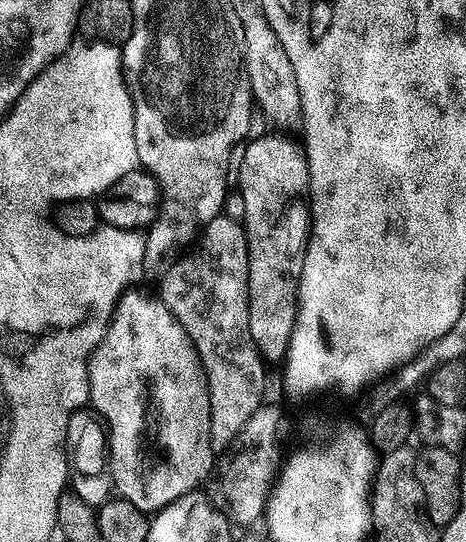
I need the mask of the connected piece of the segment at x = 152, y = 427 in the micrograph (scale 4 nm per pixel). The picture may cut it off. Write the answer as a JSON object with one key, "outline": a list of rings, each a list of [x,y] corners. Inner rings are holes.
{"outline":[[[127,289],[115,302],[115,311],[111,314],[111,323],[99,343],[94,344],[91,358],[87,360],[87,380],[89,381],[89,403],[101,416],[107,435],[143,435],[143,441],[149,441],[153,435],[161,435],[161,451],[169,449],[169,459],[165,459],[165,469],[159,469],[159,475],[165,477],[165,483],[159,487],[145,485],[145,475],[153,475],[151,469],[139,469],[139,477],[135,483],[125,483],[118,490],[122,498],[148,513],[154,513],[168,507],[177,497],[196,490],[203,478],[212,474],[217,463],[216,448],[211,446],[209,433],[209,389],[207,374],[203,371],[203,363],[199,360],[193,341],[185,333],[185,329],[177,321],[175,314],[163,304],[162,298],[146,295],[143,291]]]}

